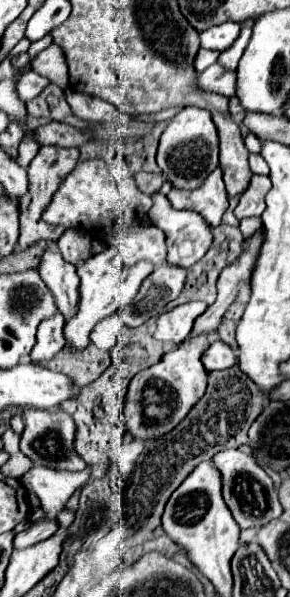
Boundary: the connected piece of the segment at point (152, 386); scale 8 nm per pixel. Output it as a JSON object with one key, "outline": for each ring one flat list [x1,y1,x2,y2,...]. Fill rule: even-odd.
{"outline":[[206,336,188,338,180,344,178,350,168,352,162,356,162,360,142,372,138,372,128,388,122,420,128,428,128,432,136,440,154,440,178,426,186,414,192,410,192,406,204,396,206,392,206,370,200,362,202,352,210,346]]}

